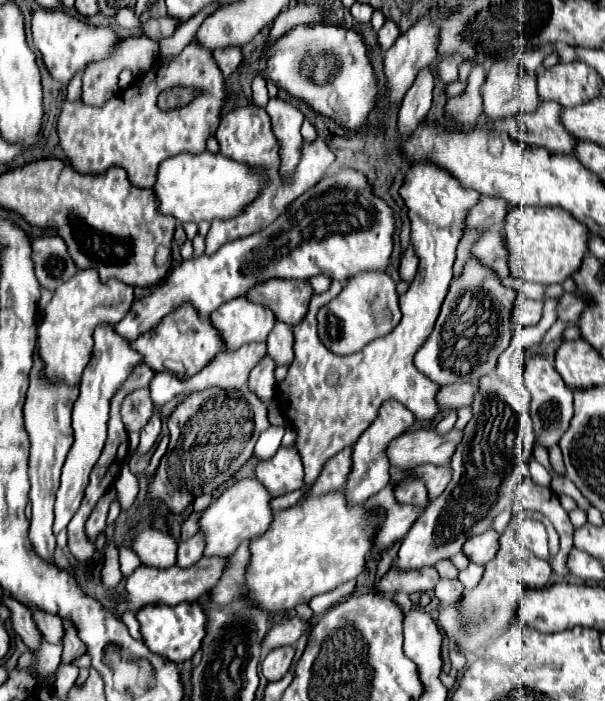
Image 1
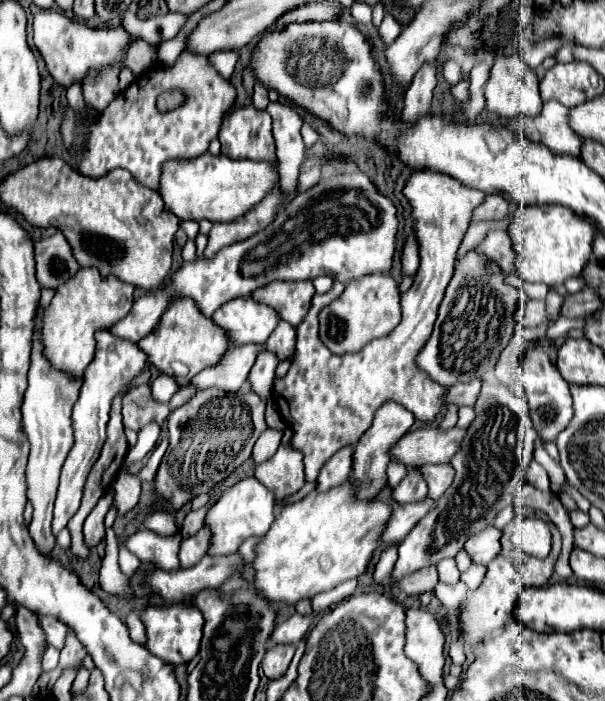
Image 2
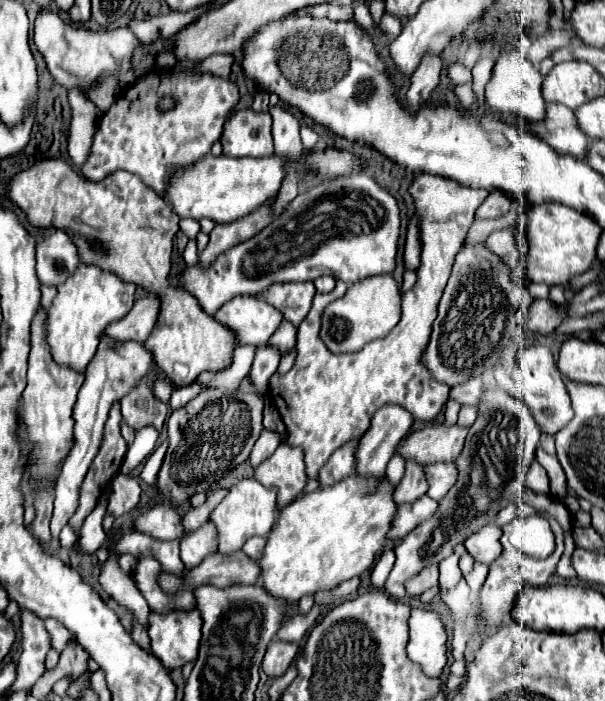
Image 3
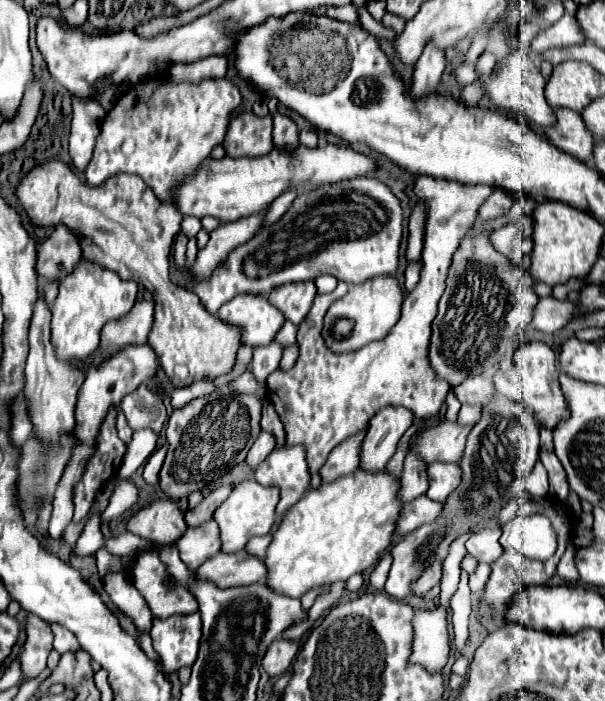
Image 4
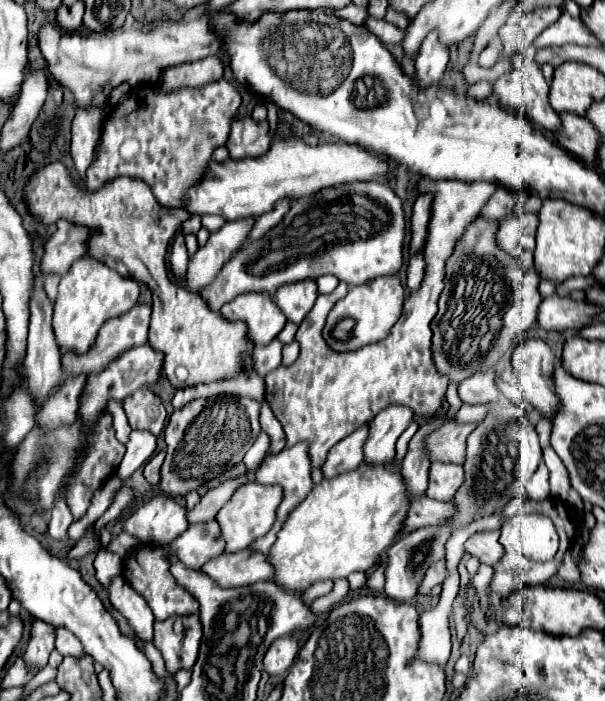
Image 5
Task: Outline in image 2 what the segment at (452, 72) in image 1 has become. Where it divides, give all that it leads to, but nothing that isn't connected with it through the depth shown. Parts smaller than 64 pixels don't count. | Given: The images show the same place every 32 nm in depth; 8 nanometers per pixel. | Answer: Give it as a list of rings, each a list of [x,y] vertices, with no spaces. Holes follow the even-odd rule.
[[[446,60],[446,62],[442,64],[442,76],[446,78],[448,84],[456,84],[456,82],[464,80],[464,78],[462,78],[462,72],[460,72],[460,66],[458,66],[454,60]]]

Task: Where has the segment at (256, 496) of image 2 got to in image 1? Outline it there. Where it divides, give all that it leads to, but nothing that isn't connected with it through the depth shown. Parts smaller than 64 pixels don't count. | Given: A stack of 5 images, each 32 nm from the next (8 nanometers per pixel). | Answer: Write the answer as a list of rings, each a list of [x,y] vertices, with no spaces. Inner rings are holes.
[[[256,478],[240,480],[240,482],[232,484],[228,490],[224,490],[222,496],[218,500],[214,500],[200,516],[200,534],[204,536],[204,542],[206,542],[204,556],[228,558],[236,552],[236,548],[244,540],[262,536],[272,522],[270,500],[272,498],[270,498],[268,490]]]

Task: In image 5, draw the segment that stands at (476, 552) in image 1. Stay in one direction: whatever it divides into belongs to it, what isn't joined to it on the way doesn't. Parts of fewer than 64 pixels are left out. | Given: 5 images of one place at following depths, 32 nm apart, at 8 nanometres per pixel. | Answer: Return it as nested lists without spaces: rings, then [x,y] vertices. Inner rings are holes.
[[[480,532],[466,540],[466,552],[478,558],[480,562],[494,566],[504,556],[504,548],[498,542],[498,538],[500,532]]]

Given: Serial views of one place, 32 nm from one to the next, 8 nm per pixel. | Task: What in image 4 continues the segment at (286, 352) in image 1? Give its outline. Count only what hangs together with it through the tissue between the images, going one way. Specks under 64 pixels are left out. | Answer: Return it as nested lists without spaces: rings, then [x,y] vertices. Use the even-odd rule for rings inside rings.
[[[286,320],[284,328],[282,328],[280,332],[276,332],[276,342],[278,342],[282,348],[288,348],[288,346],[296,344],[296,326]]]

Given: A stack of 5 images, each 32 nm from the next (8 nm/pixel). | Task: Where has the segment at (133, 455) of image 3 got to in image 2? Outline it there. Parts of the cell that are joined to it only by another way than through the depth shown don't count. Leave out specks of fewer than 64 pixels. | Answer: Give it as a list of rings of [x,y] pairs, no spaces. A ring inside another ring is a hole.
[[[152,422],[152,424],[144,426],[144,428],[138,432],[138,444],[128,450],[128,456],[126,456],[124,464],[128,466],[130,462],[142,460],[142,458],[154,448],[154,444],[156,444],[156,440],[158,440],[158,434],[160,434],[160,424]]]

